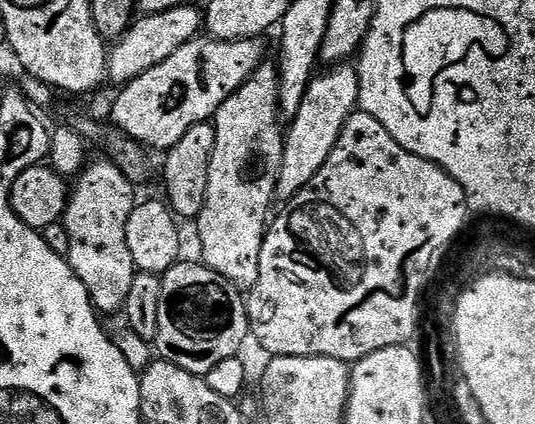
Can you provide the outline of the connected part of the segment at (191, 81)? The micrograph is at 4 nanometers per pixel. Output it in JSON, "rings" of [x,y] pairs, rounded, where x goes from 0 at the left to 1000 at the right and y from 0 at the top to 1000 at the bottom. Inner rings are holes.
{"rings":[[[387,80],[346,99],[346,108],[331,118],[331,127],[316,127],[308,146],[286,156],[286,165],[271,165],[271,175],[221,210],[222,229],[207,255],[206,281],[256,337],[284,351],[318,354],[325,340],[338,335],[338,325],[346,325],[355,302],[389,290],[404,259],[493,149],[495,132],[484,101],[482,92],[406,94]]]}

